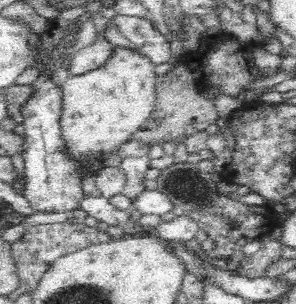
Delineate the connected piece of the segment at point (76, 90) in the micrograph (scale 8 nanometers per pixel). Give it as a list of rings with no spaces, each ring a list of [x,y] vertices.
[[[114,45],[112,47],[112,53],[109,53],[109,56],[104,60],[103,64],[100,64],[100,67],[94,68],[92,71],[88,71],[88,73],[84,73],[84,75],[76,75],[69,76],[67,81],[65,81],[62,85],[62,101],[63,101],[63,109],[62,109],[62,131],[64,140],[66,140],[66,144],[68,144],[68,150],[70,150],[70,154],[74,154],[81,164],[84,162],[84,158],[86,157],[96,157],[101,159],[100,155],[102,153],[118,153],[118,149],[120,145],[124,144],[128,137],[132,135],[143,123],[148,119],[148,116],[151,114],[155,99],[157,95],[155,94],[156,83],[158,79],[158,74],[154,68],[156,64],[150,60],[150,58],[146,54],[142,54],[138,48],[134,47],[122,47],[122,45]]]

